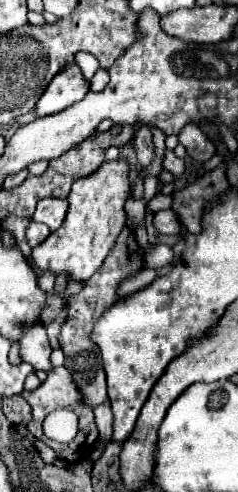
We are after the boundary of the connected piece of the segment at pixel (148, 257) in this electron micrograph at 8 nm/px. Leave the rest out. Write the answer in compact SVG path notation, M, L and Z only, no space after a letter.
M155 245L153 251L145 253L145 267L159 269L159 267L169 265L171 259L173 259L173 251L169 245Z

